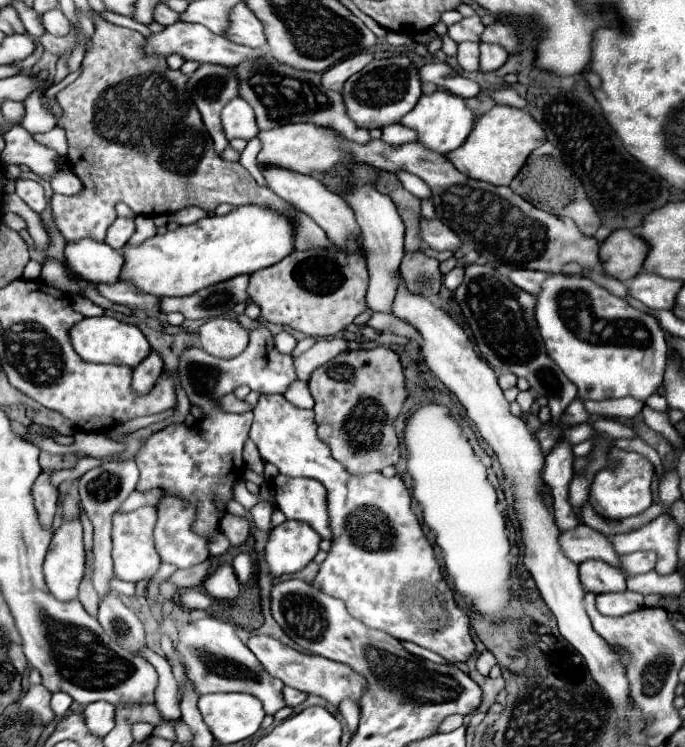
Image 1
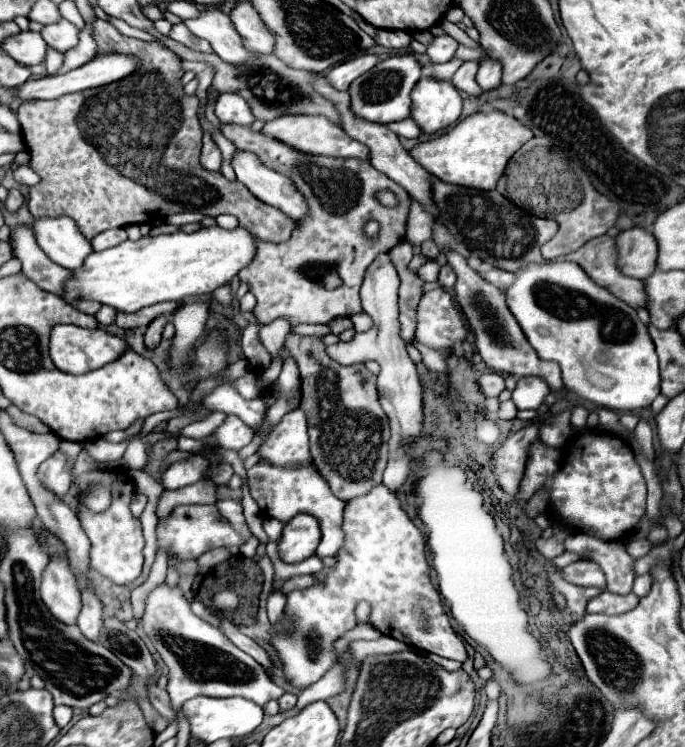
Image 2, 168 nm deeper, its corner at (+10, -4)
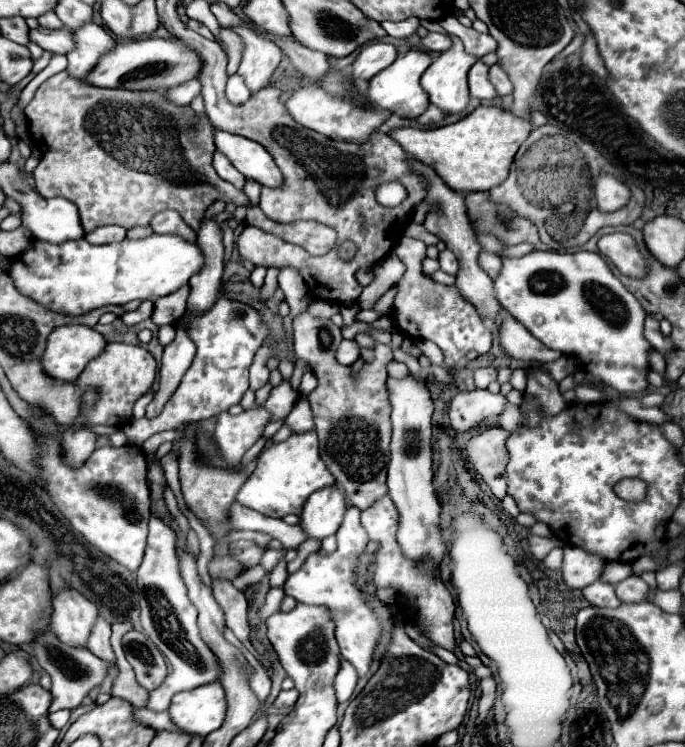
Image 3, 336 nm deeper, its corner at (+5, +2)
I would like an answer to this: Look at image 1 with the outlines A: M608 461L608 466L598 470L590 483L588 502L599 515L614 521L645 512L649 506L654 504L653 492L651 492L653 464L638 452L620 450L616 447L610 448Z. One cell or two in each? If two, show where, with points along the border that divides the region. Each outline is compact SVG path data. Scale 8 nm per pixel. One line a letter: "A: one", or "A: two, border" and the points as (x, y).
A: one

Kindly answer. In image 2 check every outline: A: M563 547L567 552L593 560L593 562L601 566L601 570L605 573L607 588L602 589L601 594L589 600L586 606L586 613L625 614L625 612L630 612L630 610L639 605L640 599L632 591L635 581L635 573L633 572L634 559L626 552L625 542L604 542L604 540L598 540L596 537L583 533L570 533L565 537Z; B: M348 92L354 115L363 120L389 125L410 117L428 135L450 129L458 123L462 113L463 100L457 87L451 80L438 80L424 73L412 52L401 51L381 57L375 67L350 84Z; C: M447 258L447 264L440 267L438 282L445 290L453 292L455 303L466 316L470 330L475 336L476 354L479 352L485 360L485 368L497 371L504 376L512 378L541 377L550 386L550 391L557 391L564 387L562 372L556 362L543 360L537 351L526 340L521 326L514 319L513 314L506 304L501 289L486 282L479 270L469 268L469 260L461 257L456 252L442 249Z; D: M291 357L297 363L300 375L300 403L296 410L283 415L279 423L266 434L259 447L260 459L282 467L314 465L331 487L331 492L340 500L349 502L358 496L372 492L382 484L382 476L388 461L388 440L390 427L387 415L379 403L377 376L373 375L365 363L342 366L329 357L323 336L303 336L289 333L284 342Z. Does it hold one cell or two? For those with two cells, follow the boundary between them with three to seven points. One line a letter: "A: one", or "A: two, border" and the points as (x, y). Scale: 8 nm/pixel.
A: two, border (605, 589), (622, 594), (631, 592)
B: two, border (423, 72), (410, 93), (412, 102), (410, 117)
C: two, border (448, 262), (456, 278), (453, 291)
D: two, border (299, 407), (306, 418), (309, 453), (312, 464)

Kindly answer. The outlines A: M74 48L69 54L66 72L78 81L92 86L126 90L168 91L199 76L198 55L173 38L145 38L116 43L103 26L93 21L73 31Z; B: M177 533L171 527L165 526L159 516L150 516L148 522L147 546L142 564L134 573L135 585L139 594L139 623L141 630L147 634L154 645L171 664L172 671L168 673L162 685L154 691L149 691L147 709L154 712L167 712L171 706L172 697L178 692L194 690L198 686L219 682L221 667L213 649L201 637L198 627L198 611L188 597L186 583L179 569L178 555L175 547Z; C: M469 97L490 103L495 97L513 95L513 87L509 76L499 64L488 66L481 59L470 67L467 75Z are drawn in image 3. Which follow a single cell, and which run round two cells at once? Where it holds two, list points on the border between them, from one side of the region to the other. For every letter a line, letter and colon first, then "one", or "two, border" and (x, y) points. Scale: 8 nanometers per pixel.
A: two, border (115, 42), (113, 47), (108, 49), (97, 60), (86, 74), (85, 80)
B: one
C: two, border (489, 66), (487, 77), (497, 95)

